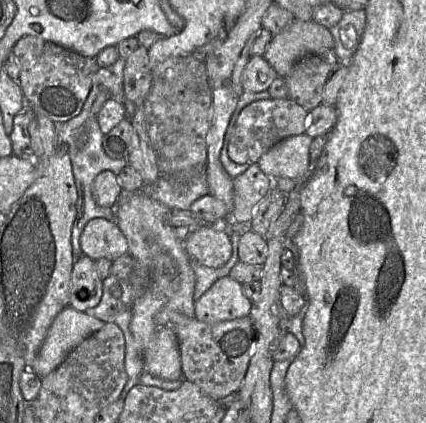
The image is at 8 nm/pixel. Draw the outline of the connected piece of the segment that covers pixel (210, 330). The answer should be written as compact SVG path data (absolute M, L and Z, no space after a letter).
M250 315L212 324L196 317L177 316L173 328L178 339L185 380L197 385L215 401L239 391L257 342L257 331Z

